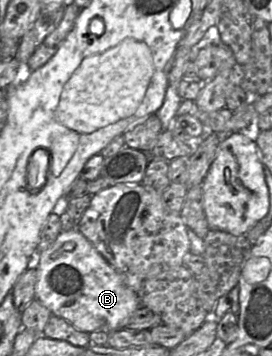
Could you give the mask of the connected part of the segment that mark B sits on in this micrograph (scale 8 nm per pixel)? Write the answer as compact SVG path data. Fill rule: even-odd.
M62 230L55 242L47 250L39 253L36 272L35 300L48 308L52 315L67 320L80 331L87 333L106 332L108 334L124 329L127 319L141 307L138 293L127 286L121 274L79 231Z

